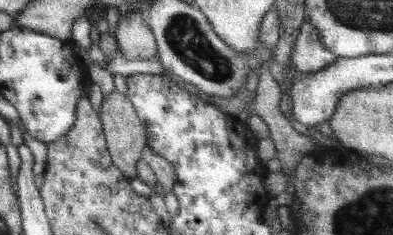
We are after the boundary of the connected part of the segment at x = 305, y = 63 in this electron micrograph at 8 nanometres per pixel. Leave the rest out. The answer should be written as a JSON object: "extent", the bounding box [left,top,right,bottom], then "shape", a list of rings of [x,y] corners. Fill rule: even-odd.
{"extent":[290,17,338,78],"shape":[[[304,17],[290,58],[296,71],[294,77],[297,78],[333,65],[338,56],[323,45],[319,32]]]}

